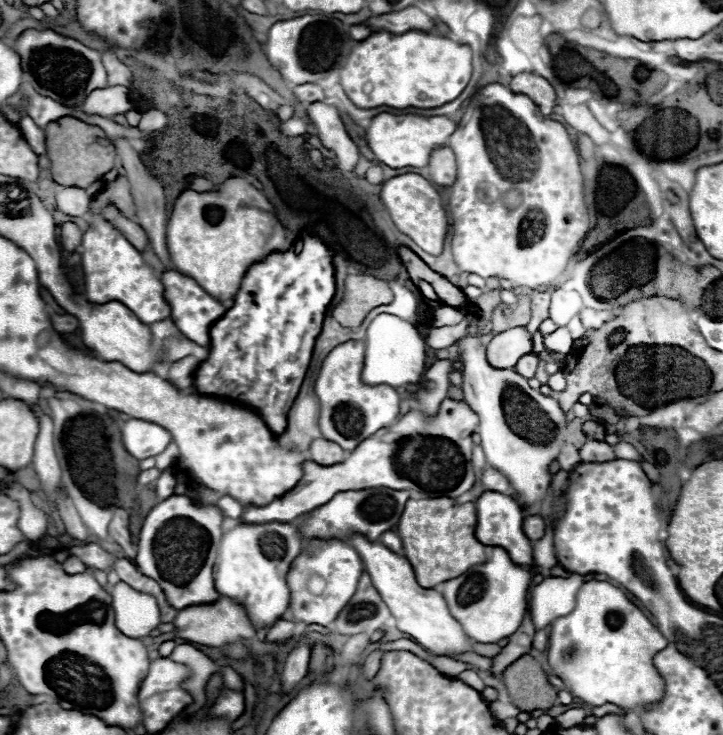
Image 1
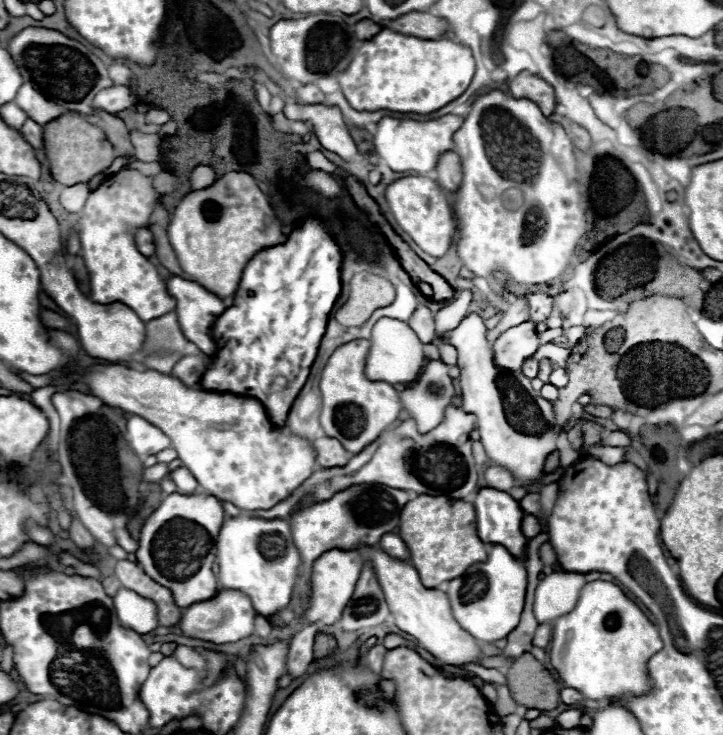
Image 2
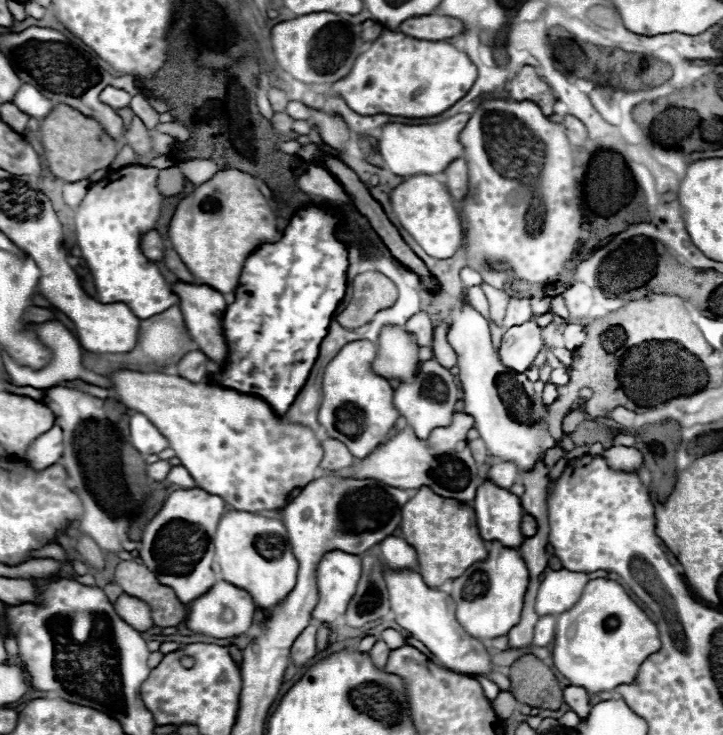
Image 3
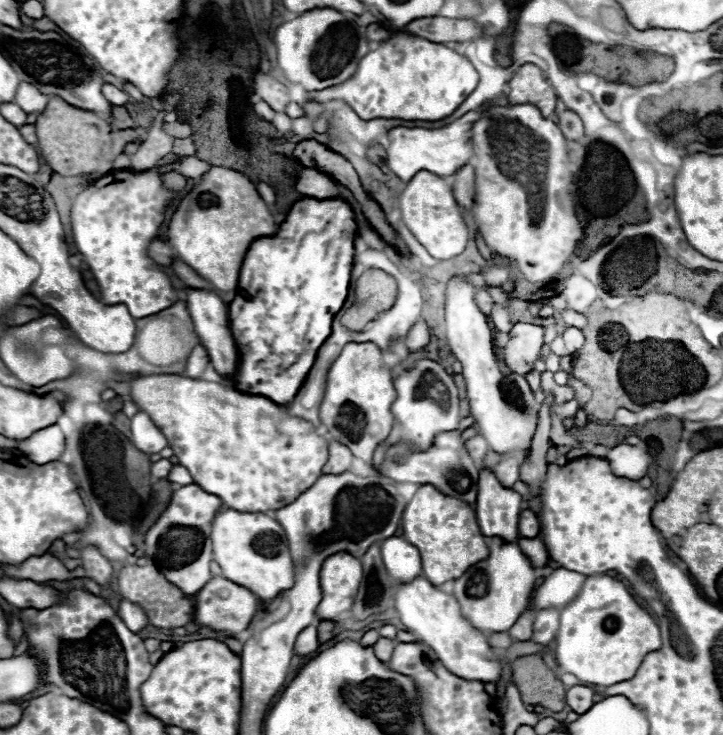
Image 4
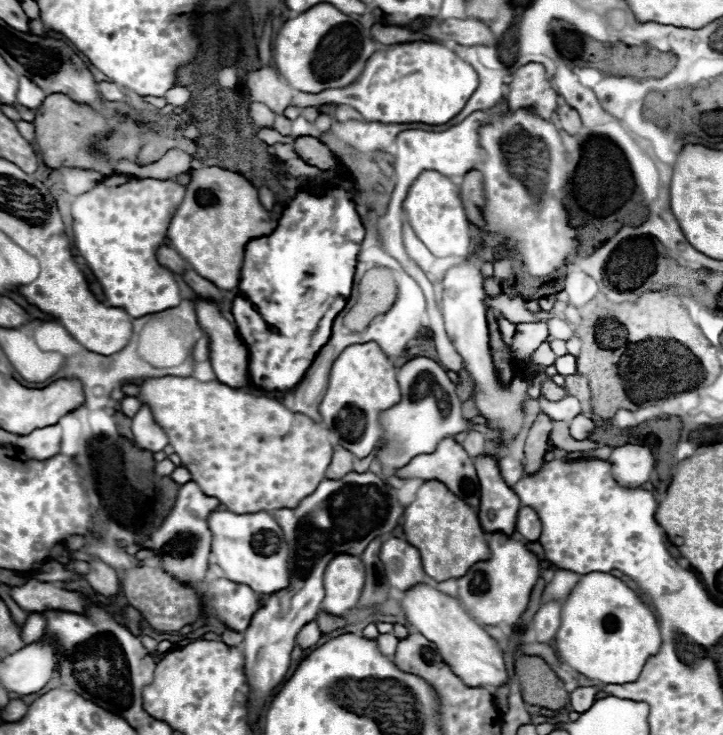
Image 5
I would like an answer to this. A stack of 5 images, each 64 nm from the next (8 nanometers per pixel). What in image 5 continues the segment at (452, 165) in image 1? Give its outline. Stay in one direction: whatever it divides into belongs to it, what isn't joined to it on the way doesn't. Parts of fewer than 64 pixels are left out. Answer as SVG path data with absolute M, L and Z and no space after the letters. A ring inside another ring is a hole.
M478 170L466 172L460 184L460 200L464 204L468 220L478 228L484 228L484 222L480 218L480 206L484 204L484 194L482 194L482 176Z

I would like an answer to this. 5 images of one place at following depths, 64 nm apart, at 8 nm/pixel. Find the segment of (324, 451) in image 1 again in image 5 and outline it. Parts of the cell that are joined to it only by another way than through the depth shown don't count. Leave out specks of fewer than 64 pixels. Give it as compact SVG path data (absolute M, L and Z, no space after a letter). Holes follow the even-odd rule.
M334 446L334 456L330 462L330 468L326 468L326 478L338 480L348 472L352 472L352 460L354 460L352 452L346 452L346 448L342 446Z

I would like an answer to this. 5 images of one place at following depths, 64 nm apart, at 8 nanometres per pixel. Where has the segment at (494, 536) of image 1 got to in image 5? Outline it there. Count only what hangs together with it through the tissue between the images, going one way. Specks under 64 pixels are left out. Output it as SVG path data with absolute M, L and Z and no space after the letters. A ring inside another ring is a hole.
M480 456L476 462L480 480L480 506L478 520L484 532L502 532L512 536L516 530L516 518L520 510L518 494L502 480L498 464L492 456Z

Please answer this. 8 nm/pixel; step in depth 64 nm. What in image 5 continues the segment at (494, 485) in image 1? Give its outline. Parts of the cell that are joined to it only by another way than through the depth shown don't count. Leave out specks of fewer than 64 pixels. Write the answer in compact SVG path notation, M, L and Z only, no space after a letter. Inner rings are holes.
M502 458L498 462L498 468L500 468L500 474L504 478L504 482L508 486L514 486L522 476L524 476L524 468L522 468L522 460L516 460L516 458Z

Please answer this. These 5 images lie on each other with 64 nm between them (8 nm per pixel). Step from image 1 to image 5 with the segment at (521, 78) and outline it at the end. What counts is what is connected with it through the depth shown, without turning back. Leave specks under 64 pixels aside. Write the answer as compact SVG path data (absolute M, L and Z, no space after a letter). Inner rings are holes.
M528 62L514 72L514 80L508 84L510 94L506 96L510 110L532 108L540 118L550 120L558 106L558 94L550 86L542 64Z

